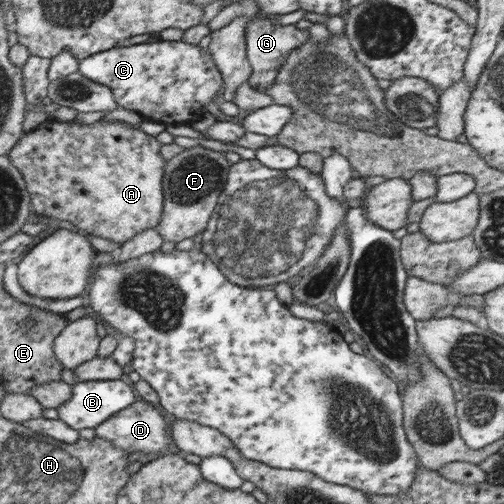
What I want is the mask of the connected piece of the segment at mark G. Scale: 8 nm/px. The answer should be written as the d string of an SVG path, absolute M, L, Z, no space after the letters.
M255 15L249 18L246 24L246 56L248 57L252 73L249 83L252 88L265 93L266 87L270 87L279 76L288 53L294 48L300 47L311 38L308 30L302 30L296 25L282 26L274 23L270 16Z

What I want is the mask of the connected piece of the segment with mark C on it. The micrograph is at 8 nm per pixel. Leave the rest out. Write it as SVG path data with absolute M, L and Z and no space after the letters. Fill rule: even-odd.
M155 41L114 47L82 59L80 74L108 86L122 109L136 111L144 120L166 125L192 124L223 85L224 78L209 48L183 41Z

